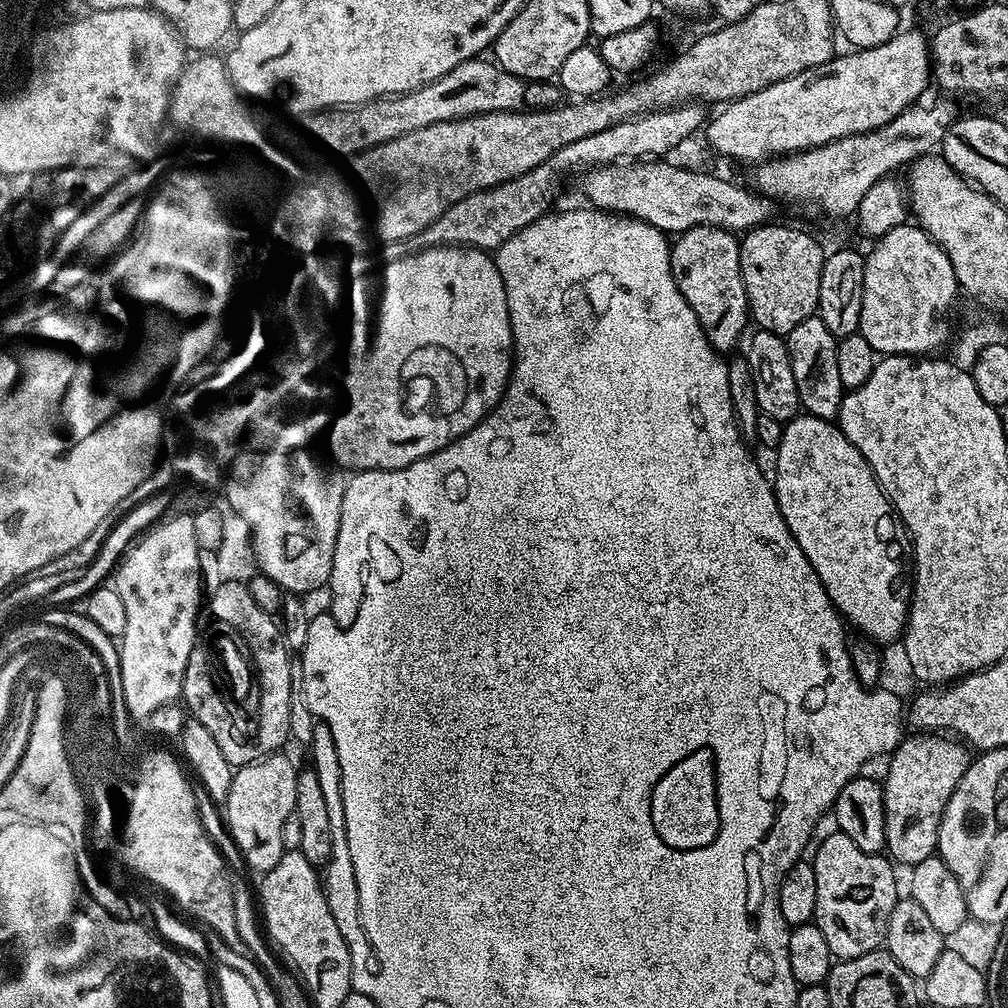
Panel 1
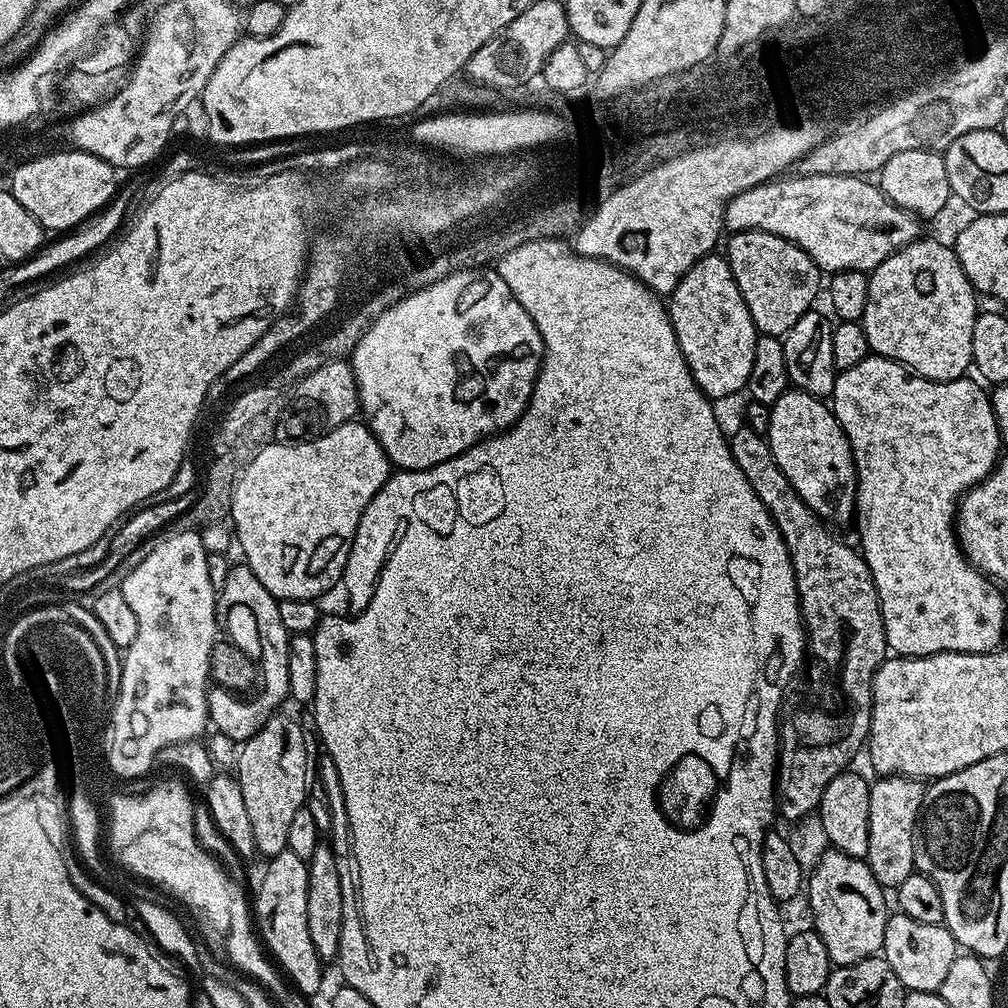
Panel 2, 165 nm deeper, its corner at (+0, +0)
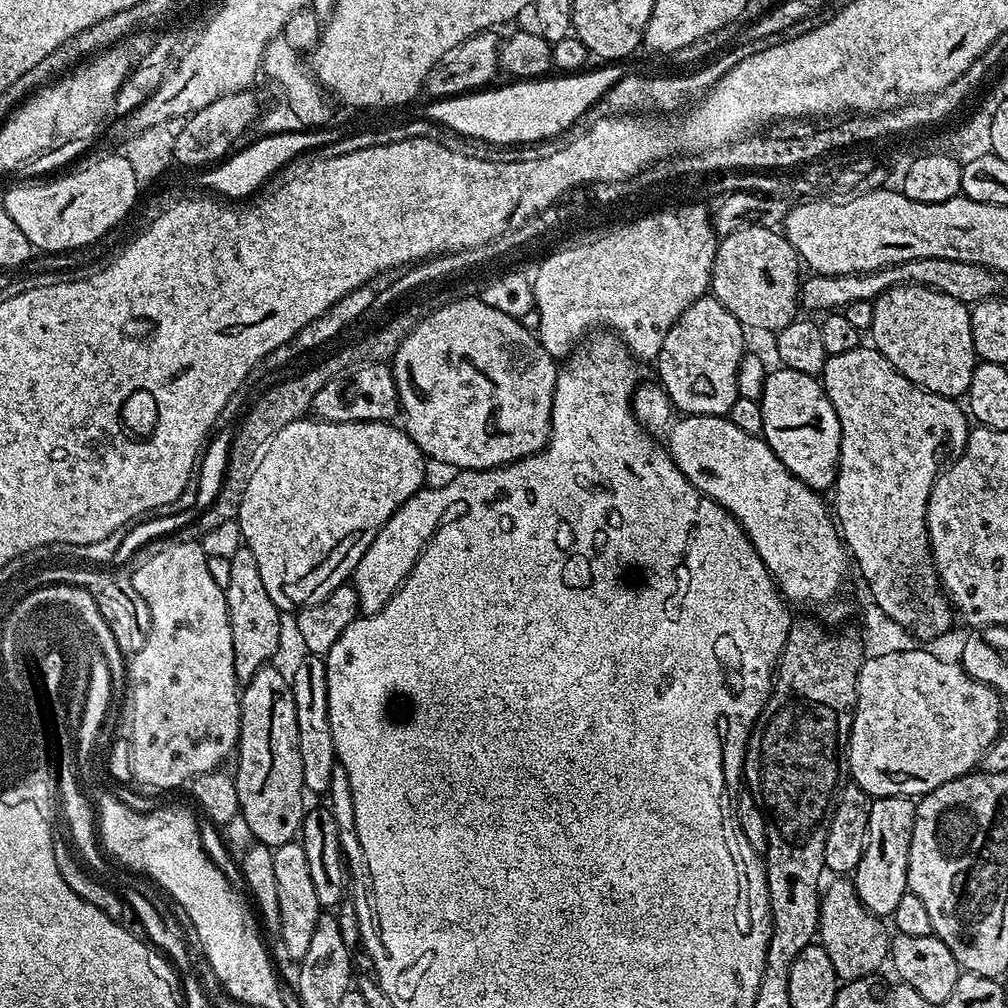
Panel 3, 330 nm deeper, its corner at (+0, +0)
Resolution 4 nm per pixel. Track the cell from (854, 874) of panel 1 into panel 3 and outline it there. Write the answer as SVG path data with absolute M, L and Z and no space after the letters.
M836 878L832 885L823 889L820 898L820 926L818 929L818 943L826 950L826 954L830 954L830 963L834 965L837 977L841 981L853 980L854 978L862 978L863 976L871 976L879 973L880 967L885 967L886 961L890 956L890 932L886 927L885 921L881 917L868 909L862 902L862 898L858 898L855 883L848 878Z

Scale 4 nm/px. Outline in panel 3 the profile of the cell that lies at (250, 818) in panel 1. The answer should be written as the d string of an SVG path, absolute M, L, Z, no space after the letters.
M271 666L258 669L254 678L247 681L240 692L240 738L235 760L234 779L238 790L240 815L246 818L246 826L250 826L253 841L274 849L296 840L306 811L302 750L298 746L298 718L294 710L294 694L290 681L282 678L278 670Z

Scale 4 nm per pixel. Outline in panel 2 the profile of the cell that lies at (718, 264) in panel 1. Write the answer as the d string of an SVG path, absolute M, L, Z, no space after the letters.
M709 254L694 262L666 300L668 317L690 374L713 402L747 389L758 335L727 259L716 255Z

